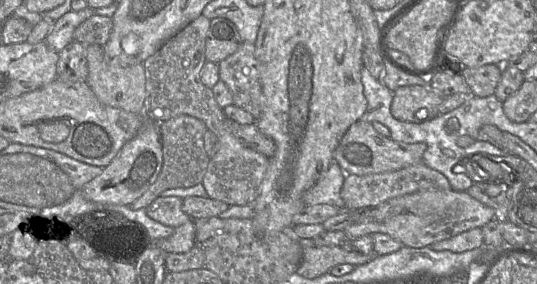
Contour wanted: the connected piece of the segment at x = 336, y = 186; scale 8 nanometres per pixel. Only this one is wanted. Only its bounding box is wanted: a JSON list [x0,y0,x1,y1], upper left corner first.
[304,162,346,207]

